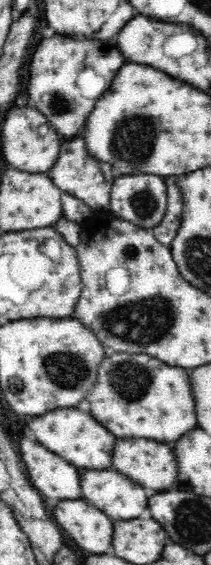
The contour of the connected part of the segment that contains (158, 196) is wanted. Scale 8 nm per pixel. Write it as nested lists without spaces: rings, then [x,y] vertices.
[[[148,173],[117,174],[110,187],[109,213],[140,228],[153,229],[167,208],[168,184],[163,176]]]

